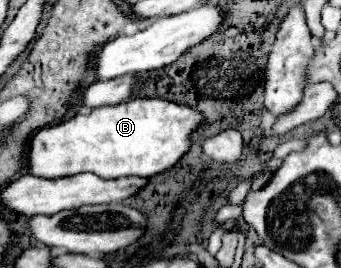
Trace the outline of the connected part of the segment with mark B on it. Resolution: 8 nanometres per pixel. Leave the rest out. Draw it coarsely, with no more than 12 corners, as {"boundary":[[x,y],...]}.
{"boundary":[[163,98],[93,108],[31,136],[31,176],[149,178],[203,116]]}

